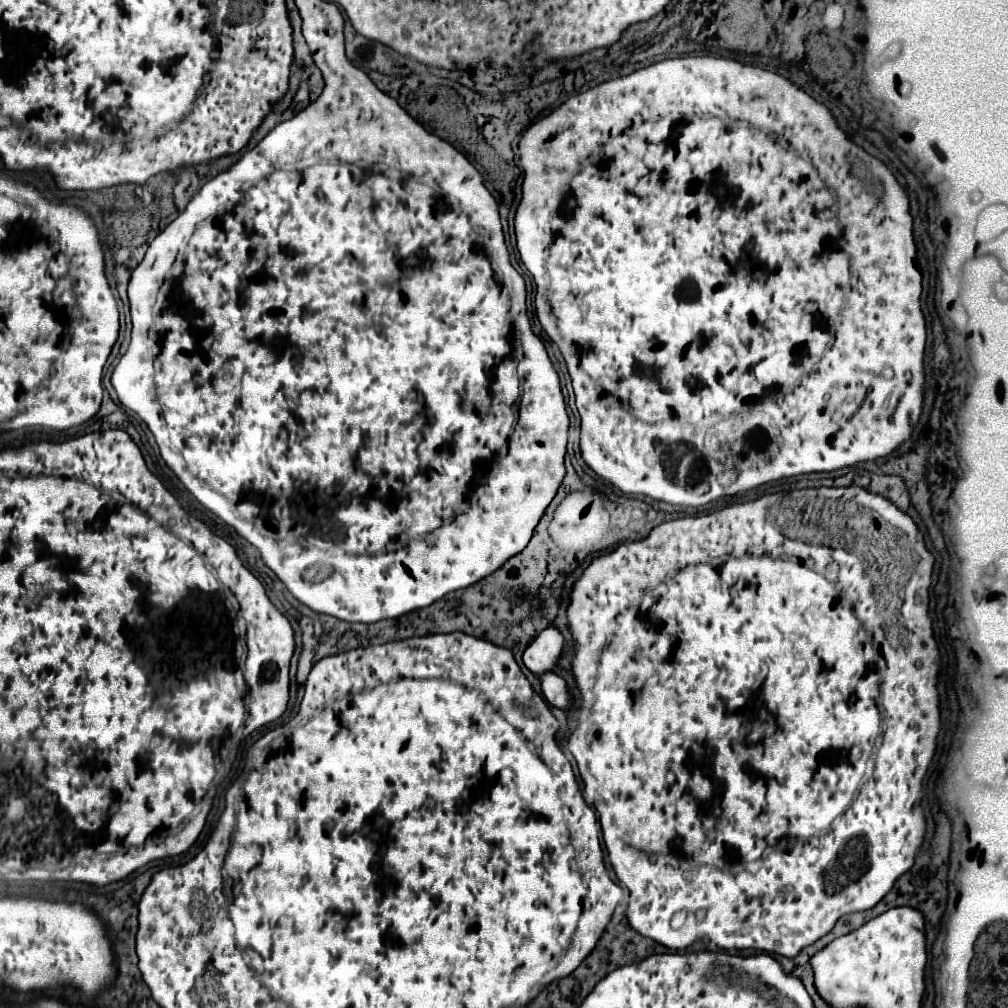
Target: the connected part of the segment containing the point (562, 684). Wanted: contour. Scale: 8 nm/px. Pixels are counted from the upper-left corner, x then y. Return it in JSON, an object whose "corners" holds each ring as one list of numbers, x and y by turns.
{"corners":[[544,673,540,675,540,681,542,681,542,693,552,707,568,711,574,705,574,697,568,693,566,681,562,677,558,677,556,673]]}

